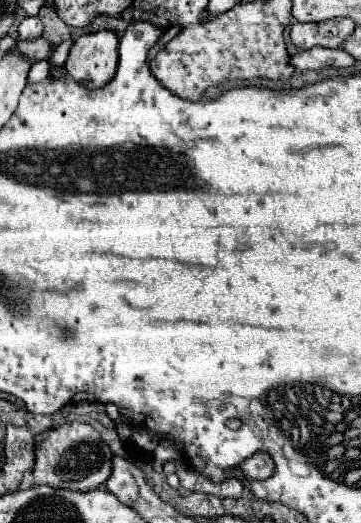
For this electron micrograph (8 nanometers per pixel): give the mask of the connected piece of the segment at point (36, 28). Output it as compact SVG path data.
M26 17L22 23L20 23L20 39L24 41L34 41L42 35L42 21L38 17Z

